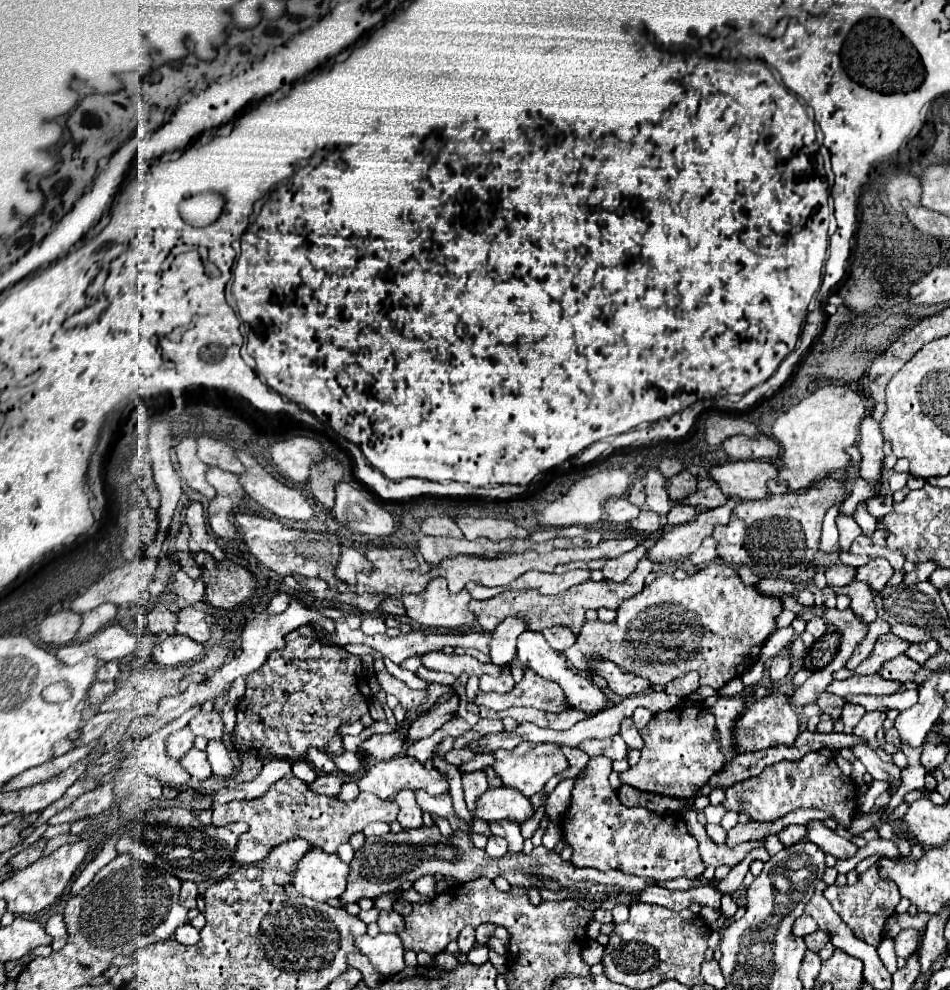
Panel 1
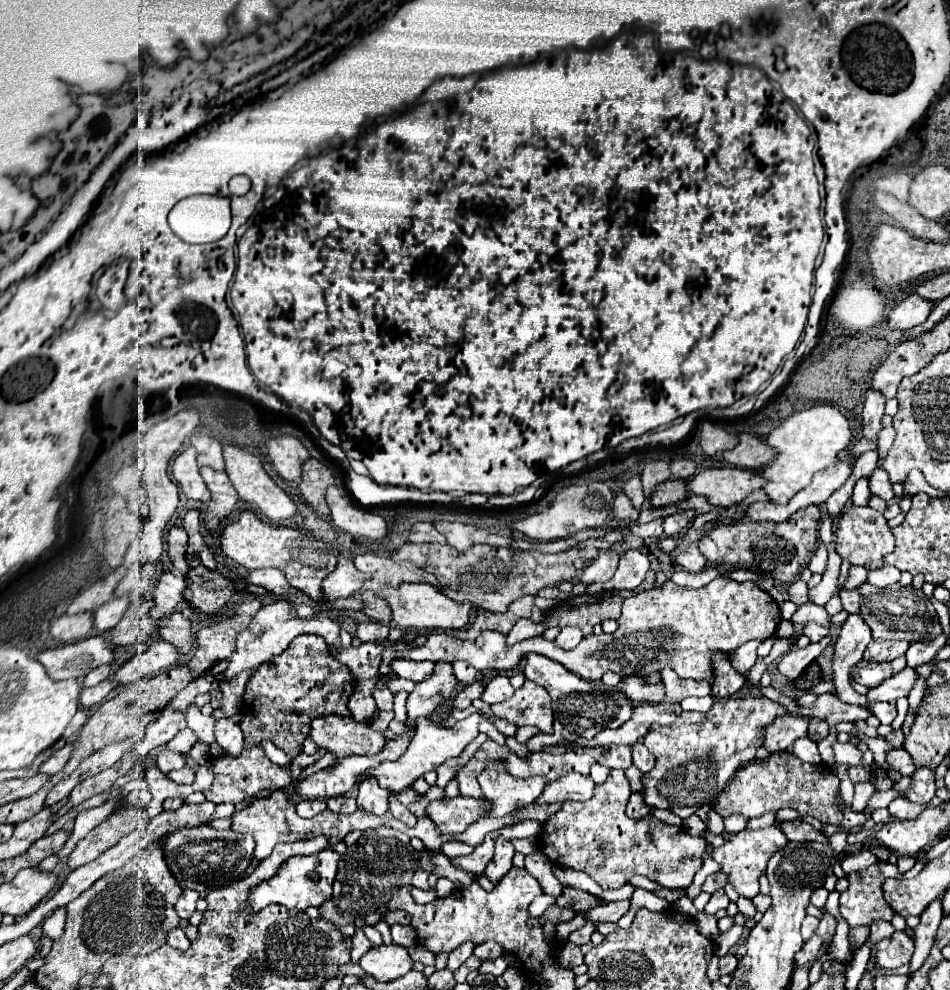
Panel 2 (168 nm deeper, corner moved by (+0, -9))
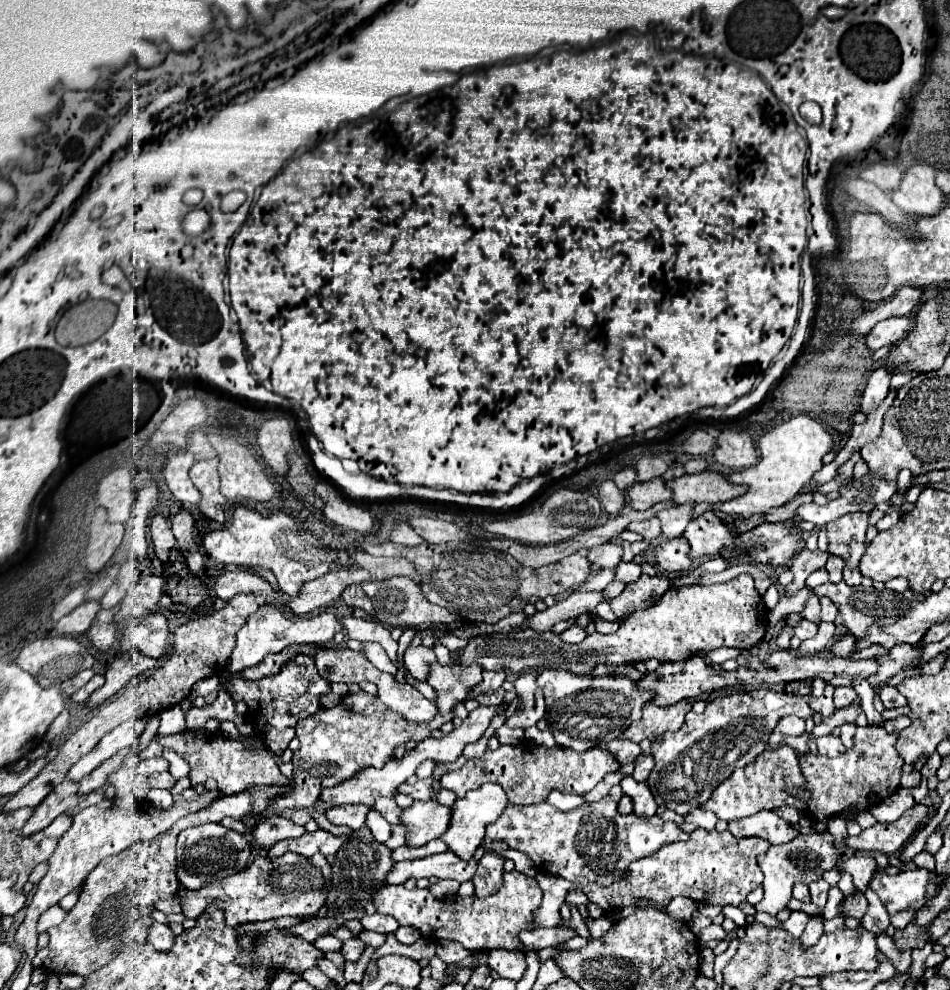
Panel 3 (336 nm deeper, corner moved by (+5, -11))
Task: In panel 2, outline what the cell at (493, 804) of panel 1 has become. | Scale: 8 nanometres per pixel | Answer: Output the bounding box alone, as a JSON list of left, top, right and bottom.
[429,797,491,833]

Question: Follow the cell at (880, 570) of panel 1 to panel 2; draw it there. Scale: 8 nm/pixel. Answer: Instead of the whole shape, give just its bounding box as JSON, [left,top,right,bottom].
[839,587,861,613]

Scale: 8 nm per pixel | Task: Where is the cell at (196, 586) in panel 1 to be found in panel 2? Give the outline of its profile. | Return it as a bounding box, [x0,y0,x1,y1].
[151,573,187,619]

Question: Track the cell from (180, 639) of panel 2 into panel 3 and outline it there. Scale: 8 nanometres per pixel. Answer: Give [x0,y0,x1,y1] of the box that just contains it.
[122,613,170,659]

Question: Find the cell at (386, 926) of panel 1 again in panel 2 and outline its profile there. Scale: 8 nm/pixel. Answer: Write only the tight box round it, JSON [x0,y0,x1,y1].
[391,925,417,947]

